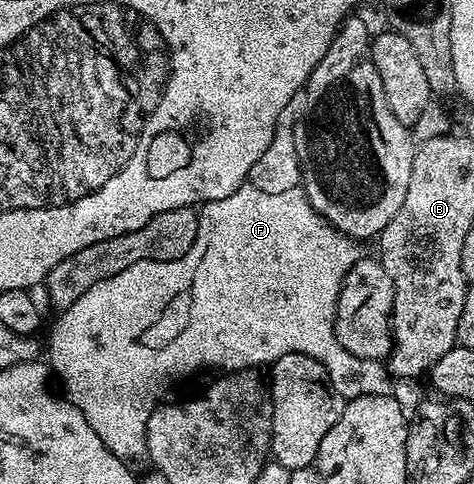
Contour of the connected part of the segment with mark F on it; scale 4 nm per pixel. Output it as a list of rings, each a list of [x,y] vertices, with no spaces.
[[[243,184],[236,192],[232,192],[232,196],[224,196],[224,200],[212,200],[198,210],[196,240],[192,240],[192,248],[188,248],[184,256],[167,262],[140,260],[140,264],[132,264],[132,268],[124,268],[124,272],[116,272],[116,276],[108,276],[108,280],[92,284],[92,288],[88,288],[88,292],[84,292],[84,296],[80,296],[76,304],[61,311],[50,330],[49,369],[56,375],[57,381],[58,378],[62,381],[62,386],[66,389],[65,397],[73,406],[80,408],[84,420],[92,424],[92,432],[96,432],[100,440],[104,440],[104,448],[108,448],[108,452],[112,452],[123,462],[134,464],[138,457],[146,454],[146,429],[150,414],[155,406],[159,405],[163,397],[161,394],[173,382],[178,382],[181,378],[204,369],[205,366],[215,366],[218,372],[237,372],[251,368],[266,368],[276,360],[280,360],[280,356],[296,354],[296,348],[302,346],[302,302],[338,300],[344,276],[348,276],[352,264],[356,264],[364,257],[364,250],[358,246],[361,246],[359,239],[341,234],[335,226],[322,219],[301,189],[273,194],[260,192],[260,188]]]

